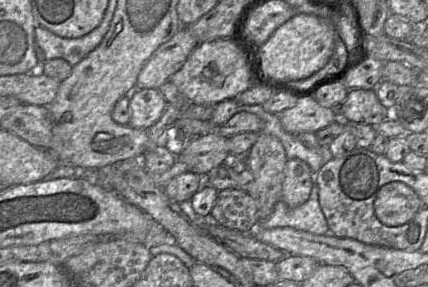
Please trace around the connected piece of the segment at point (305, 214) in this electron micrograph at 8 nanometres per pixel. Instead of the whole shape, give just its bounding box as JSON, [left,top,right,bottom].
[258,179,329,235]

